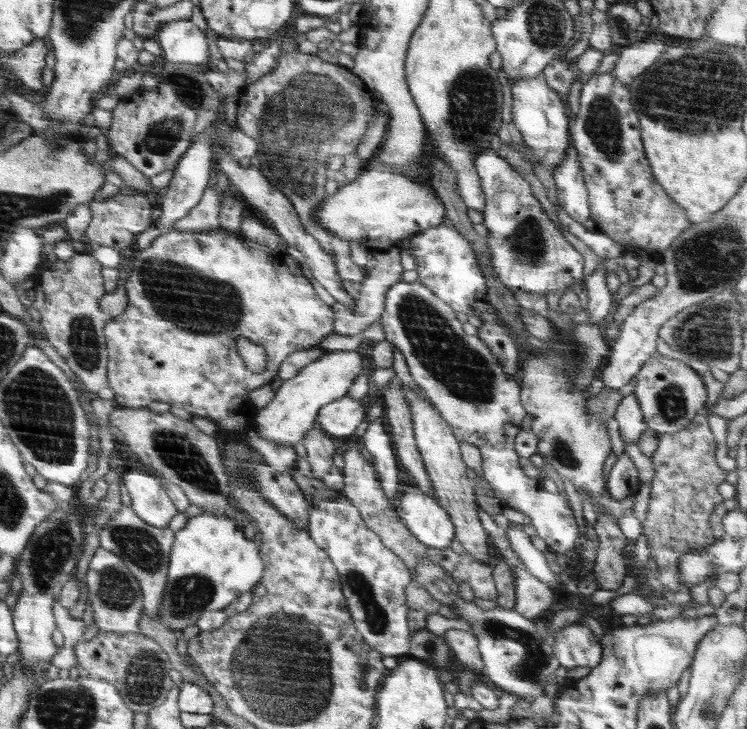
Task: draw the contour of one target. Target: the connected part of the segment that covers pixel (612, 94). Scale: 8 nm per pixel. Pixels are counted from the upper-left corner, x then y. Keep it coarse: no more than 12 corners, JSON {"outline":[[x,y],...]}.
{"outline":[[582,86],[569,132],[590,219],[625,251],[693,223],[654,178],[631,92]]}

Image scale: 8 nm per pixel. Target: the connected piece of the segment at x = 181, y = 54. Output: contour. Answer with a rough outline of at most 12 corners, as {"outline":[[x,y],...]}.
{"outline":[[190,19],[157,35],[164,63],[210,66],[207,37]]}

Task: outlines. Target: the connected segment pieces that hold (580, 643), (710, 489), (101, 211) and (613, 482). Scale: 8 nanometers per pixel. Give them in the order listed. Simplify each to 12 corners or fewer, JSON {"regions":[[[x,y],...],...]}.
{"regions":[[[576,621],[555,634],[552,650],[566,668],[595,667],[603,645]],[[700,413],[659,434],[641,523],[658,572],[681,591],[677,560],[713,546],[709,516],[720,436]],[[142,193],[90,205],[87,242],[128,254],[152,224]],[[625,453],[608,474],[607,492],[624,500],[638,488],[638,469]]]}

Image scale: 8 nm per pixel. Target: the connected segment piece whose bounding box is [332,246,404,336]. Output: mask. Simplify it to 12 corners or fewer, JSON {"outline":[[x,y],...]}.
{"outline":[[401,248],[374,251],[352,307],[332,305],[335,334],[380,320],[386,292],[401,281]]}

